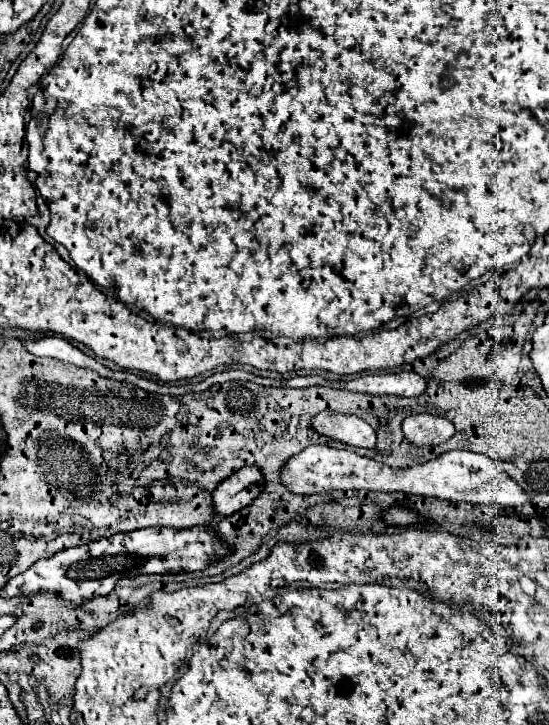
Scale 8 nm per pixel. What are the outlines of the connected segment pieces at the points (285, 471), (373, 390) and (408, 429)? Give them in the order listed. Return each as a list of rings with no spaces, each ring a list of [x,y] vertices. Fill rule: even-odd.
[[[311,445],[301,451],[297,457],[291,457],[281,465],[279,479],[283,487],[293,493],[319,493],[331,489],[367,489],[367,491],[403,491],[413,495],[427,495],[449,501],[467,501],[467,503],[505,503],[499,507],[521,507],[533,497],[515,483],[497,461],[479,453],[469,451],[449,451],[439,455],[433,461],[411,469],[391,469],[375,459],[361,457],[351,451],[339,451],[333,447]]]
[[[413,371],[379,373],[379,375],[359,377],[353,381],[327,381],[319,377],[319,385],[341,387],[341,389],[369,393],[369,395],[397,395],[397,397],[419,397],[427,389],[427,381]]]
[[[411,415],[403,421],[403,435],[417,447],[441,445],[453,437],[453,425],[443,417],[433,415]]]

